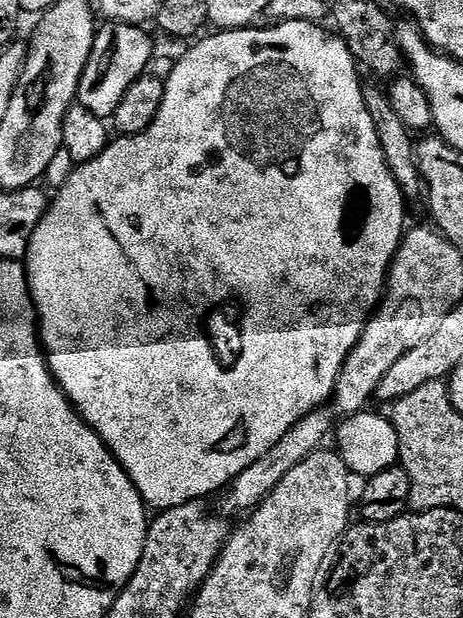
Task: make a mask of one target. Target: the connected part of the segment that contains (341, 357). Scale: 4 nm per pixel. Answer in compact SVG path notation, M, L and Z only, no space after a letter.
M288 21L266 26L256 26L254 29L223 29L215 33L219 35L211 35L208 39L200 38L191 45L196 47L189 48L180 57L179 64L172 69L171 76L166 76L161 109L153 125L149 125L149 129L139 135L112 138L107 148L93 161L78 164L74 168L75 172L68 177L67 184L60 189L59 196L56 199L54 196L53 202L47 208L47 215L37 225L31 243L27 247L25 256L27 284L31 290L31 300L35 303L39 337L47 356L47 367L59 383L60 389L67 394L67 399L75 406L75 410L97 432L101 441L105 441L107 448L114 453L115 460L126 469L127 476L139 490L139 496L143 498L144 503L156 512L206 500L206 495L211 495L214 491L222 492L241 472L249 469L253 461L265 457L265 453L269 453L269 449L273 449L273 445L277 445L277 441L281 441L281 437L289 433L292 423L301 421L301 417L305 417L310 411L316 411L330 400L335 393L335 383L349 353L363 336L367 323L379 306L387 286L387 272L391 269L391 260L398 253L405 234L405 226L403 227L403 222L407 219L407 207L403 204L405 196L389 169L385 153L381 149L381 141L377 137L377 129L373 125L373 117L369 117L365 109L364 84L359 83L361 71L347 47L347 40L335 33L330 35L319 23Z

